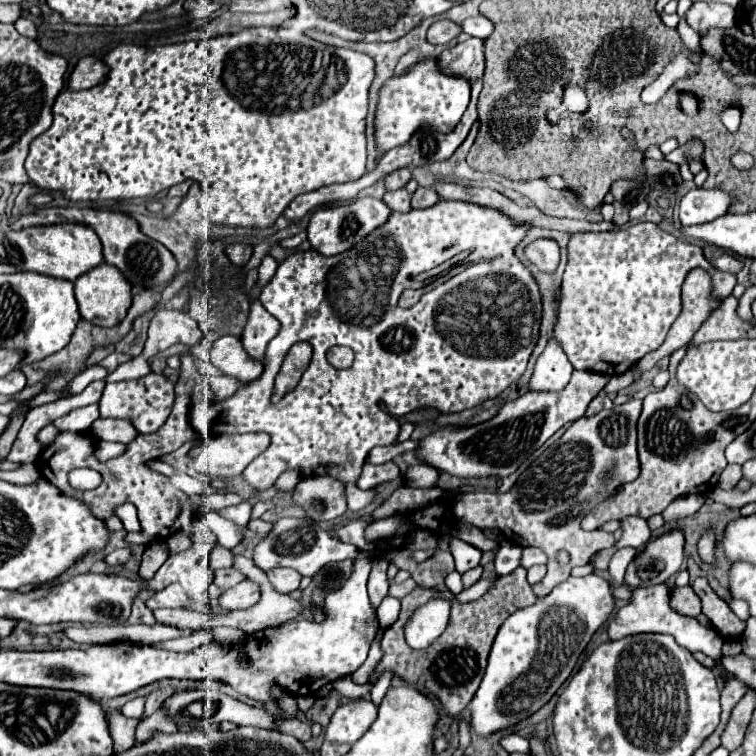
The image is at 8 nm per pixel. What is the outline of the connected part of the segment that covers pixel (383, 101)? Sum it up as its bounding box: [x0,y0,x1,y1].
[375,58,471,156]

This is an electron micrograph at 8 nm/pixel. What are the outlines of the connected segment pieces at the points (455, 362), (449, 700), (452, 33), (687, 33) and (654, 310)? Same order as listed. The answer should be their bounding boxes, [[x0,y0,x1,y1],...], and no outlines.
[[189,200,541,512],[371,566,537,716],[427,20,461,44],[677,20,701,54],[555,222,737,376]]

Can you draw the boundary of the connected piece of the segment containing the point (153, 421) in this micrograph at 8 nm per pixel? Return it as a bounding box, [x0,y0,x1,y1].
[99,372,175,434]

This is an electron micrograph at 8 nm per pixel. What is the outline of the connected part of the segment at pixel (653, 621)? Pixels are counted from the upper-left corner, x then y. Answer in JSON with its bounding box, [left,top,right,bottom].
[609,584,723,658]

